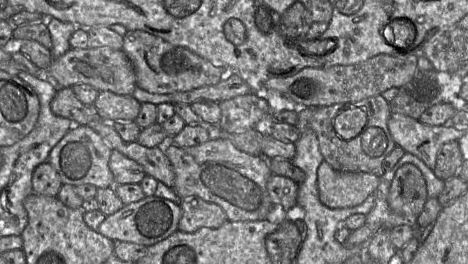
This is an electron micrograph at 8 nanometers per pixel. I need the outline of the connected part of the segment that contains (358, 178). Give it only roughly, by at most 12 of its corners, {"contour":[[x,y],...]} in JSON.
{"contour":[[323,161],[321,203],[351,208],[372,195],[380,178],[339,172]]}

